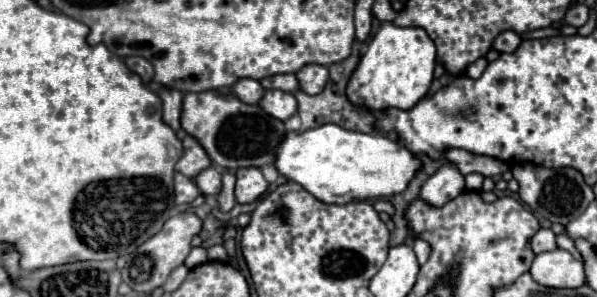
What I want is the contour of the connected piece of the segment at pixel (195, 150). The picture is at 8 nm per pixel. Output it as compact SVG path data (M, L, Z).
M187 135L187 137L183 139L183 147L185 147L185 153L183 153L183 157L177 161L177 165L175 165L175 169L177 169L179 173L183 173L185 177L191 177L191 179L193 179L197 173L201 173L203 169L211 167L209 155L205 153L205 149L199 145L199 141L197 141L195 137Z

